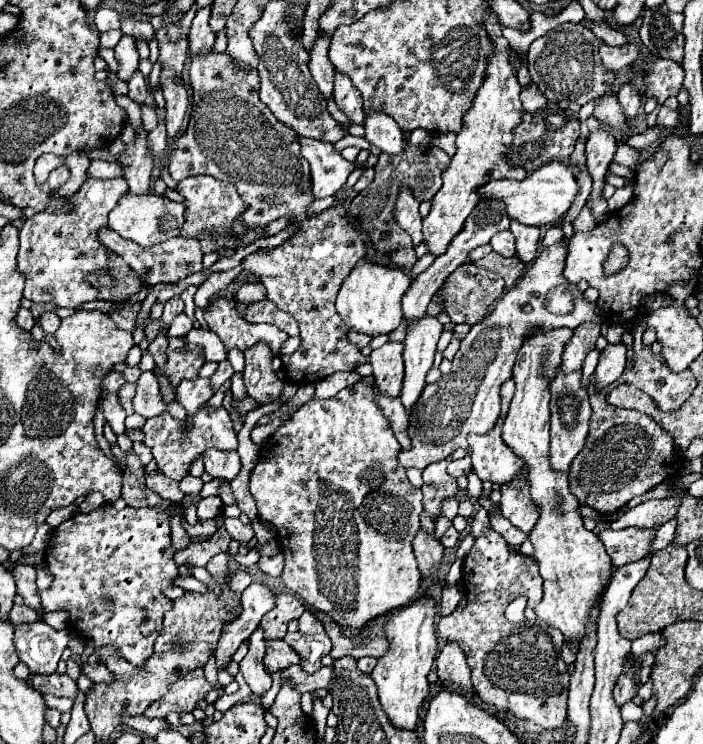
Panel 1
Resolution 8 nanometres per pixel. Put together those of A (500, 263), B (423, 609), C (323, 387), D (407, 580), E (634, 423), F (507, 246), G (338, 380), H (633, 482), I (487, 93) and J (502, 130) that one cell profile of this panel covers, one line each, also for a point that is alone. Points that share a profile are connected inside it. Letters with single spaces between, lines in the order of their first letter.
A
B
C G
D
E H
F
I J

